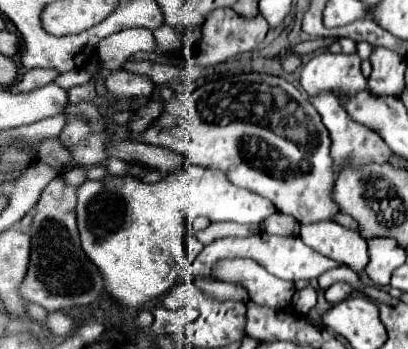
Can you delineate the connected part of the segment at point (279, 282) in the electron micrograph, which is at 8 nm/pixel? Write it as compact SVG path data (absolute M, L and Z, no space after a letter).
M227 259L219 263L219 267L215 267L215 277L243 285L251 301L273 309L287 309L293 297L293 283L267 273L251 259Z

